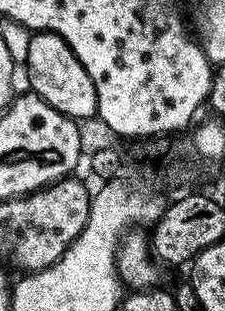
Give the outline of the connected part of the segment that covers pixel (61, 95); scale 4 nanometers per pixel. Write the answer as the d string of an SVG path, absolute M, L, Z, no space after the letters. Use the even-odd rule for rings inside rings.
M38 31L31 34L30 45L27 48L27 57L23 62L23 68L29 74L29 83L32 94L38 95L47 105L54 107L59 113L63 113L74 121L81 119L93 119L97 114L97 94L95 85L87 73L87 69L75 57L71 45L63 41L50 31Z

